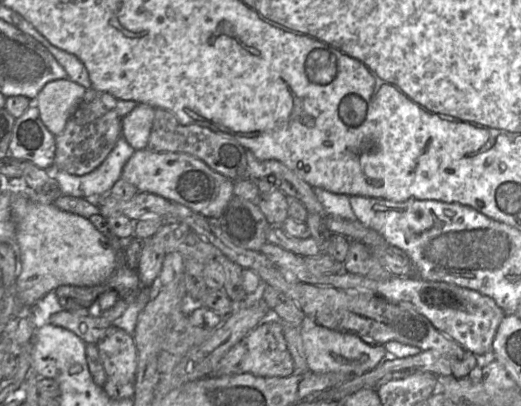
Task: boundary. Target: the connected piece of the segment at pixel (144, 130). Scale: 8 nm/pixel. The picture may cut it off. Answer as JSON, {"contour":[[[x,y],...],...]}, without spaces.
{"contour":[[[148,104],[138,105],[121,120],[121,136],[136,151],[147,148],[155,109]]]}

